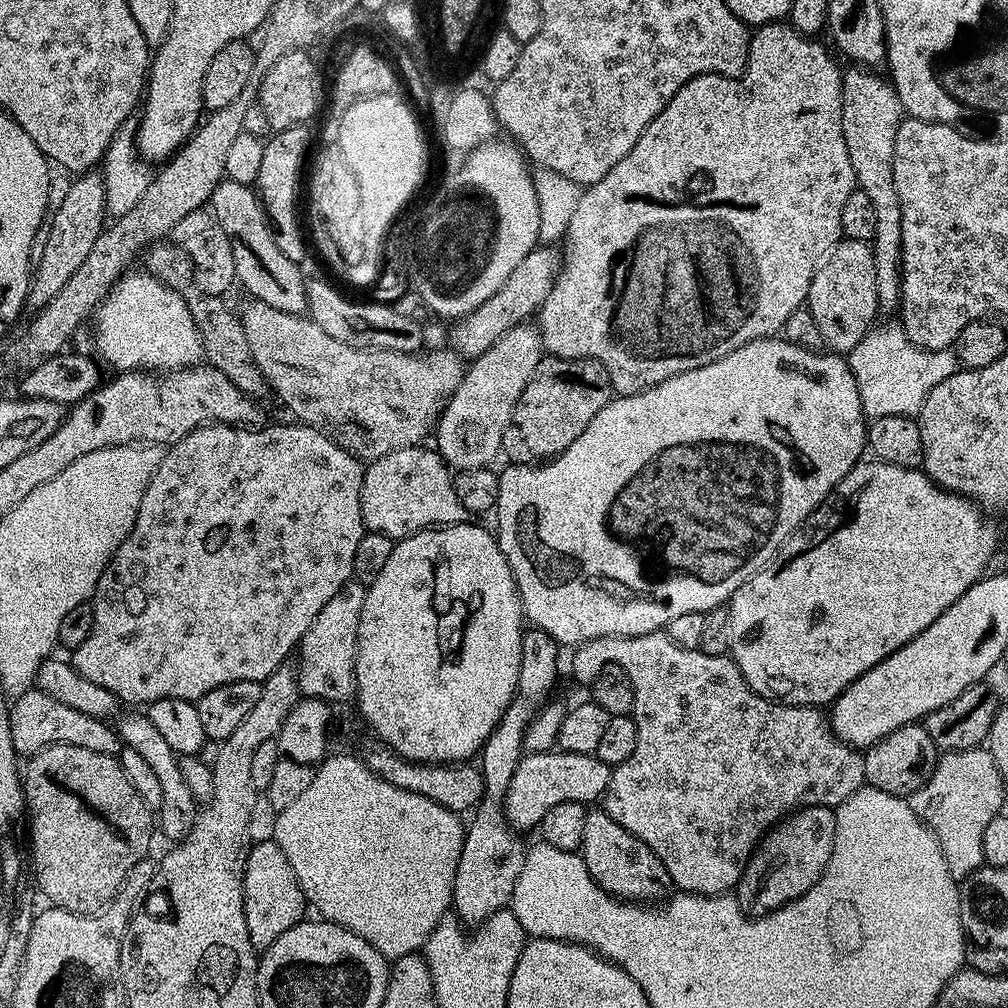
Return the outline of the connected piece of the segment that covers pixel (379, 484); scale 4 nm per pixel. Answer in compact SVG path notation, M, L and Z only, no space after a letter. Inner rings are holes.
M423 445L391 451L390 454L371 461L365 469L362 494L360 495L360 515L365 527L371 533L374 531L390 536L394 538L393 540L401 540L431 526L465 523L470 514L462 506L458 494L454 491L452 477L451 469L441 458L439 452Z

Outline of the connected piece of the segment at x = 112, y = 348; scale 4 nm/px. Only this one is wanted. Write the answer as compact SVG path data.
M125 274L120 277L112 288L108 291L108 296L105 297L99 307L94 312L94 321L96 320L96 348L100 351L99 359L105 360L108 364L113 364L116 370L148 370L144 368L164 368L160 370L175 370L178 368L186 368L195 365L201 359L202 349L201 340L198 329L194 324L194 320L190 316L190 310L187 309L186 302L174 289L168 288L162 281L156 279L152 275L142 274L142 276L132 276L133 274Z

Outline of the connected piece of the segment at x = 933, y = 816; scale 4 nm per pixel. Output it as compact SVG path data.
M980 746L961 747L945 751L937 759L931 778L907 797L916 819L936 835L953 880L963 882L971 872L985 867L982 834L1001 811L1004 784L1005 777L1001 776L991 751Z

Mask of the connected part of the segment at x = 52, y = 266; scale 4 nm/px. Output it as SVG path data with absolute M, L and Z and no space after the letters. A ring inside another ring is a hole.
M91 170L77 175L76 180L64 192L60 205L51 213L47 221L50 234L47 235L46 248L42 260L34 267L34 275L28 285L27 307L32 310L44 308L62 286L66 285L70 276L85 262L87 254L93 249L95 239L106 227L106 194L104 193L104 177L99 171Z

